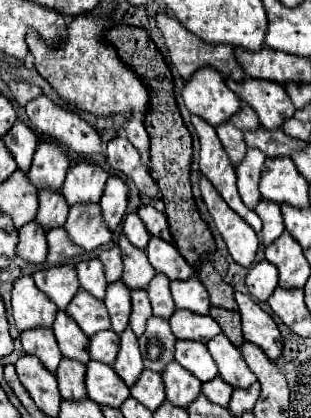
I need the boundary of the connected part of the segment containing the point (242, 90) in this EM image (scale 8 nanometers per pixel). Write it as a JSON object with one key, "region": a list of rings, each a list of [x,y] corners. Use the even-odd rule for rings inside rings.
{"region":[[[251,77],[243,79],[243,83],[235,83],[233,79],[225,79],[225,83],[233,93],[237,93],[241,101],[249,103],[255,109],[261,125],[269,131],[279,129],[283,121],[291,119],[295,113],[289,95],[279,83],[267,83],[265,79]]]}

